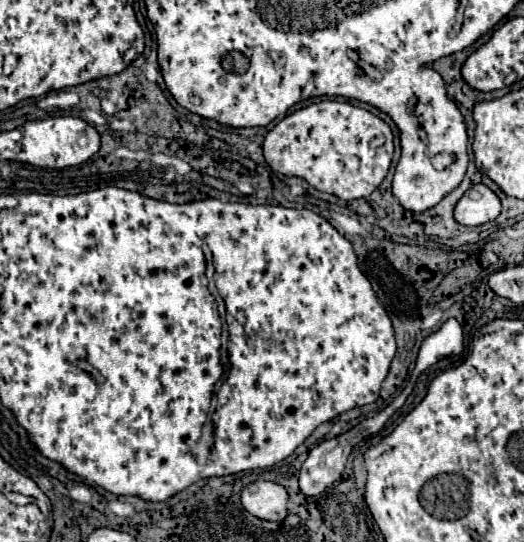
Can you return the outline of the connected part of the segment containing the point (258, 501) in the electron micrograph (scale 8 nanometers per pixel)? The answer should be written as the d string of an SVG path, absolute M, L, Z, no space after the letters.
M255 481L241 491L243 507L267 521L283 521L287 517L287 491L273 481Z

